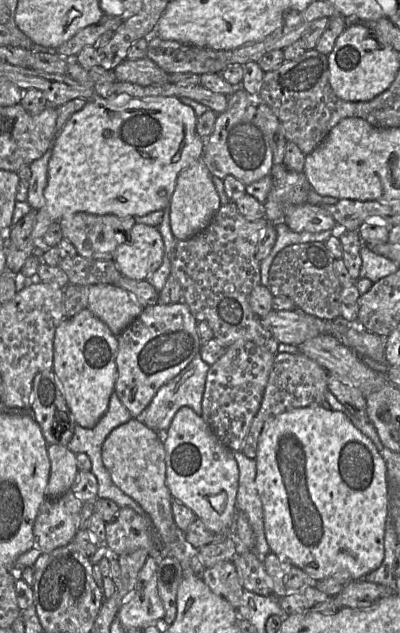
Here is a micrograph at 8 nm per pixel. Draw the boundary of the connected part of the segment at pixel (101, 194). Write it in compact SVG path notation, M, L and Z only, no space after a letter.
M93 94L86 105L78 112L74 113L57 135L54 143L52 156L48 164L48 183L44 190L45 205L37 211L36 222L30 234L30 238L36 247L49 226L65 215L84 212L95 215L116 215L120 218L132 216L144 216L151 212L163 210L167 205L171 205L172 195L176 188L178 175L181 171L190 166L193 162L202 158L205 149L205 138L201 138L196 132L198 117L195 111L182 103L175 96L152 96L143 98L133 98L129 101L124 99L106 99Z

